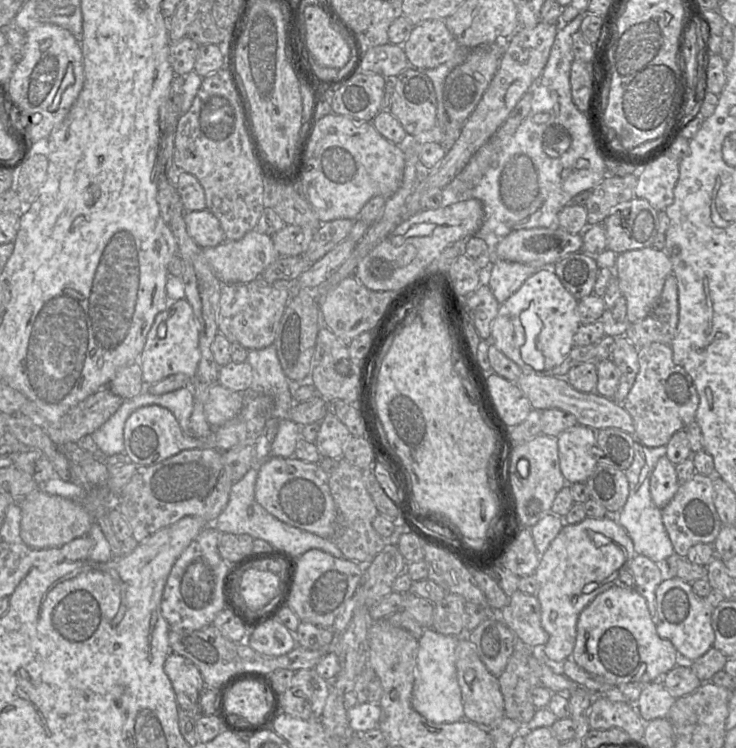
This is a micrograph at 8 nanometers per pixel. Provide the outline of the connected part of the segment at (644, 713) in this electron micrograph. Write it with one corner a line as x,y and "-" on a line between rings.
660,681
646,685
638,695
635,708
644,722
667,718
675,698

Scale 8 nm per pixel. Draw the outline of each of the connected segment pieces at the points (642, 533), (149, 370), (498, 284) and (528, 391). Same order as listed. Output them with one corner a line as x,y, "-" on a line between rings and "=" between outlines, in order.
635,438
634,458
624,471
629,483
629,495
623,508
617,514
611,514
631,538
636,555
644,555
655,563
661,563
675,553
662,521
661,509
654,504
650,494
653,470
659,458
665,455
666,446
646,447
=
186,299
170,301
167,308
155,317
140,355
138,362
143,381
151,385
178,373
192,379
200,358
198,322
191,305
=
495,260
490,265
490,278
489,278
489,287
491,288
497,301
502,304
509,297
511,297
522,285
523,283
533,274
535,274
541,268
551,268
551,267
535,267
533,265
528,265
526,263
507,261
507,260
=
522,373
515,382
528,398
532,409
544,411
546,409
560,409
575,416
579,425
589,427
593,430
603,428
619,428
634,435
635,428
633,419
622,404
614,399
603,397
593,392
581,392
573,388
566,377
555,375
537,375
535,373

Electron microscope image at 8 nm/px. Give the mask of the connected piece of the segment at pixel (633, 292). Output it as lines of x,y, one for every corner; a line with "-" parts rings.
648,247
618,254
613,271
619,282
622,296
626,299
626,322
634,323
647,317
657,305
665,281
672,274
672,264
666,251

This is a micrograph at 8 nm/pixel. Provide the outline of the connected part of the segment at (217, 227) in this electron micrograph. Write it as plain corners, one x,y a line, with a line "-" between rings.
208,209
187,211
184,216
190,237
201,247
215,247
225,241
219,220

